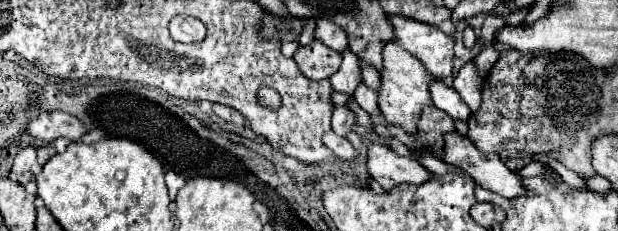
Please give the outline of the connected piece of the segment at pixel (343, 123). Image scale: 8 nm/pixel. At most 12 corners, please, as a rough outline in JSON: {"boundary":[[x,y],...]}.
{"boundary":[[335,106],[331,128],[347,136],[355,124],[355,114],[347,106]]}

